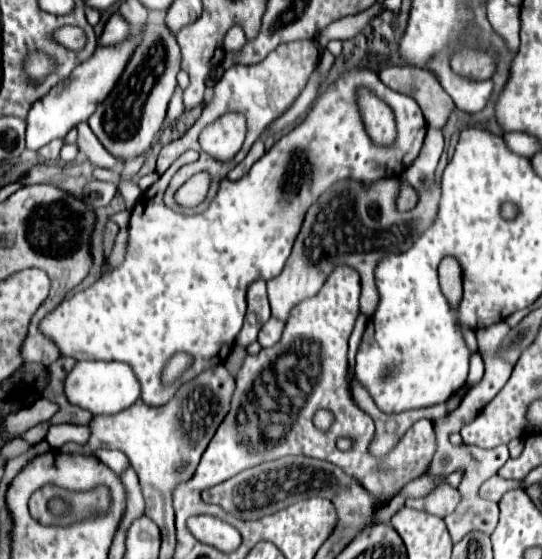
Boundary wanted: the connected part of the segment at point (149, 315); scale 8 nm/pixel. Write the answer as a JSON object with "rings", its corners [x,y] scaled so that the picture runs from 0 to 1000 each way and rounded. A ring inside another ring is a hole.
{"rings":[[[646,127],[635,131],[616,156],[601,159],[590,177],[579,184],[568,209],[542,227],[531,242],[506,256],[498,270],[480,281],[465,302],[439,324],[421,324],[417,317],[406,324],[399,352],[387,360],[376,381],[339,385],[325,381],[299,360],[303,342],[317,320],[317,313],[343,292],[365,288],[362,270],[343,270],[332,277],[314,302],[255,356],[244,374],[240,406],[236,406],[236,435],[232,460],[218,478],[203,478],[192,496],[185,496],[170,513],[137,524],[129,535],[118,535],[92,564],[85,564],[74,578],[74,589],[85,603],[92,603],[114,635],[137,642],[185,642],[185,646],[229,646],[236,649],[262,689],[262,717],[273,725],[303,725],[310,721],[332,689],[299,692],[295,667],[306,646],[328,631],[343,628],[358,635],[358,653],[332,685],[362,678],[373,664],[413,649],[421,631],[432,621],[432,606],[446,589],[446,571],[454,560],[454,517],[472,499],[506,499],[524,481],[528,463],[535,460],[542,428],[554,417],[561,399],[561,385],[576,363],[616,327],[631,320],[653,320],[672,327],[675,335],[690,331],[712,317],[734,317],[749,306],[771,281],[786,242],[786,216],[771,191],[771,184],[742,170],[734,163],[716,159],[694,127]],[[679,156],[694,163],[694,170],[708,181],[720,181],[720,191],[731,206],[734,220],[734,249],[727,267],[694,263],[672,234],[664,216],[661,188],[657,188],[657,159]]]}

